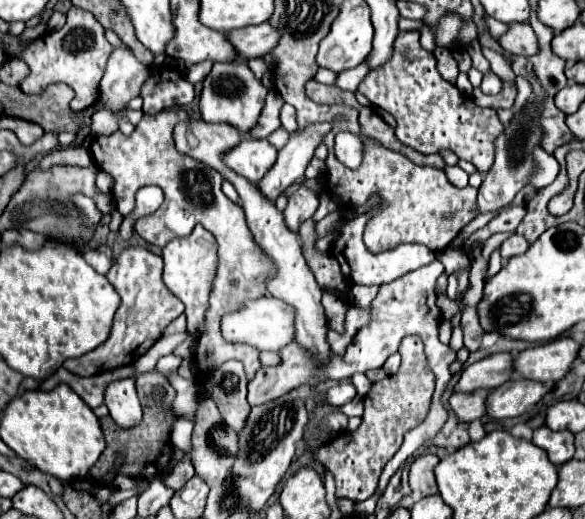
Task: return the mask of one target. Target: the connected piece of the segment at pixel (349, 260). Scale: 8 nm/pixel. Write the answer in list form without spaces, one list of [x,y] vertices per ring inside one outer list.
[[[371,213],[349,219],[343,225],[341,235],[331,249],[335,259],[341,263],[341,271],[347,279],[351,279],[353,283],[359,283],[359,285],[383,285],[383,283],[391,283],[391,281],[403,277],[409,271],[415,271],[431,261],[431,251],[419,243],[399,243],[393,249],[387,249],[381,253],[371,253],[363,243],[363,229],[369,219],[371,219]]]

